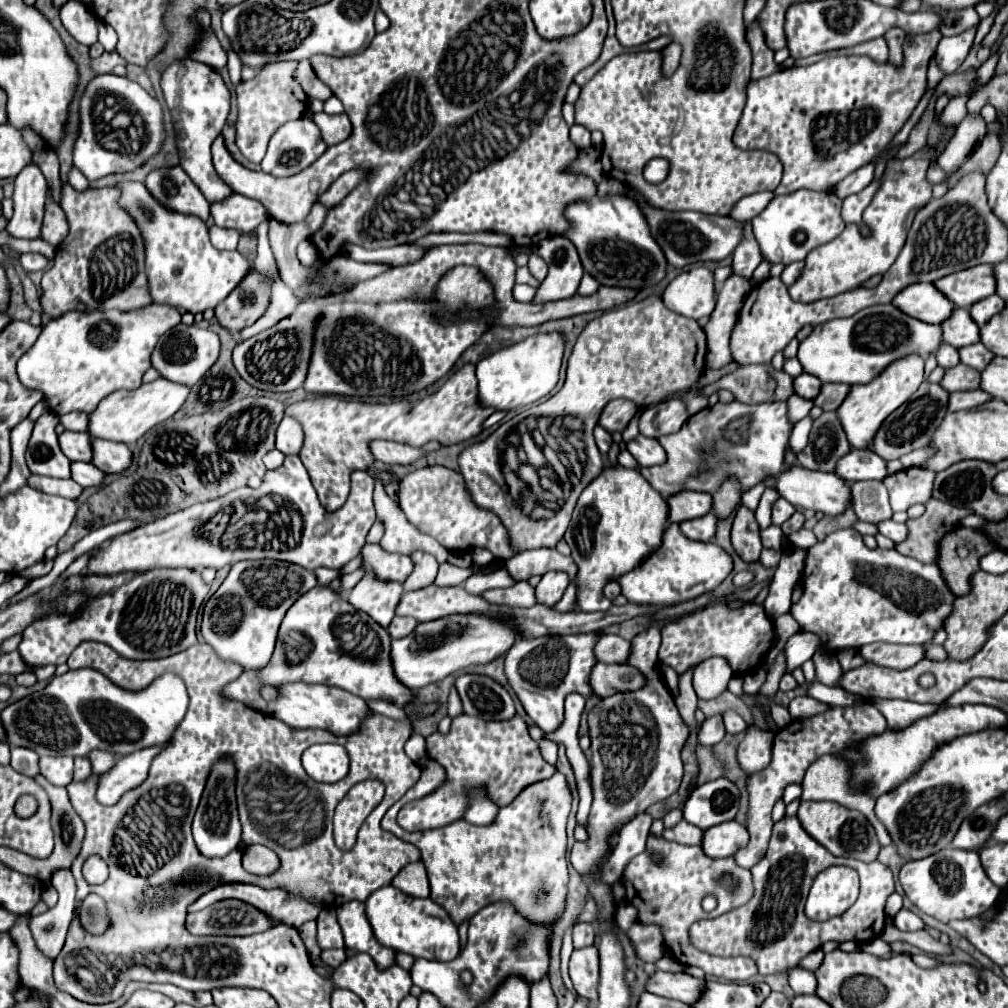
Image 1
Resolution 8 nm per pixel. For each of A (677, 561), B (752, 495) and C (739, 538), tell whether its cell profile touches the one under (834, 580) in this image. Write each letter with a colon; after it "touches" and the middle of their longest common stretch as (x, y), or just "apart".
A: apart
B: apart
C: apart

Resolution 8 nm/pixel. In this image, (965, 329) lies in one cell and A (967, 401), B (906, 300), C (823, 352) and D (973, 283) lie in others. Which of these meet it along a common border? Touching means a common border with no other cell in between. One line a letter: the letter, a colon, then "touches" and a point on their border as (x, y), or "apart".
A: apart
B: touches (948, 317)
C: touches (941, 333)
D: touches (962, 307)

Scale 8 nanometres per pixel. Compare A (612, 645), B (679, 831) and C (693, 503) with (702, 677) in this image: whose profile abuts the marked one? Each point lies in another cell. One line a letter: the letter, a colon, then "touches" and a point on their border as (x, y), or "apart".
A: apart
B: apart
C: apart

